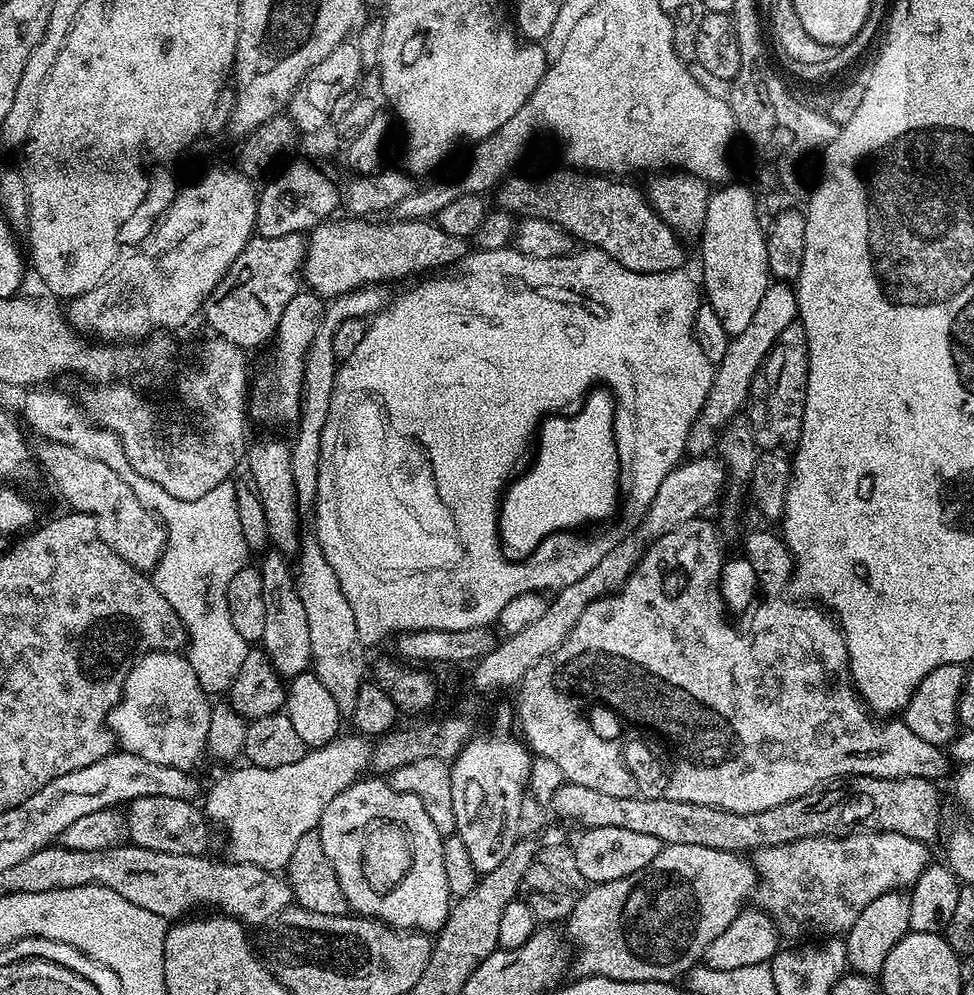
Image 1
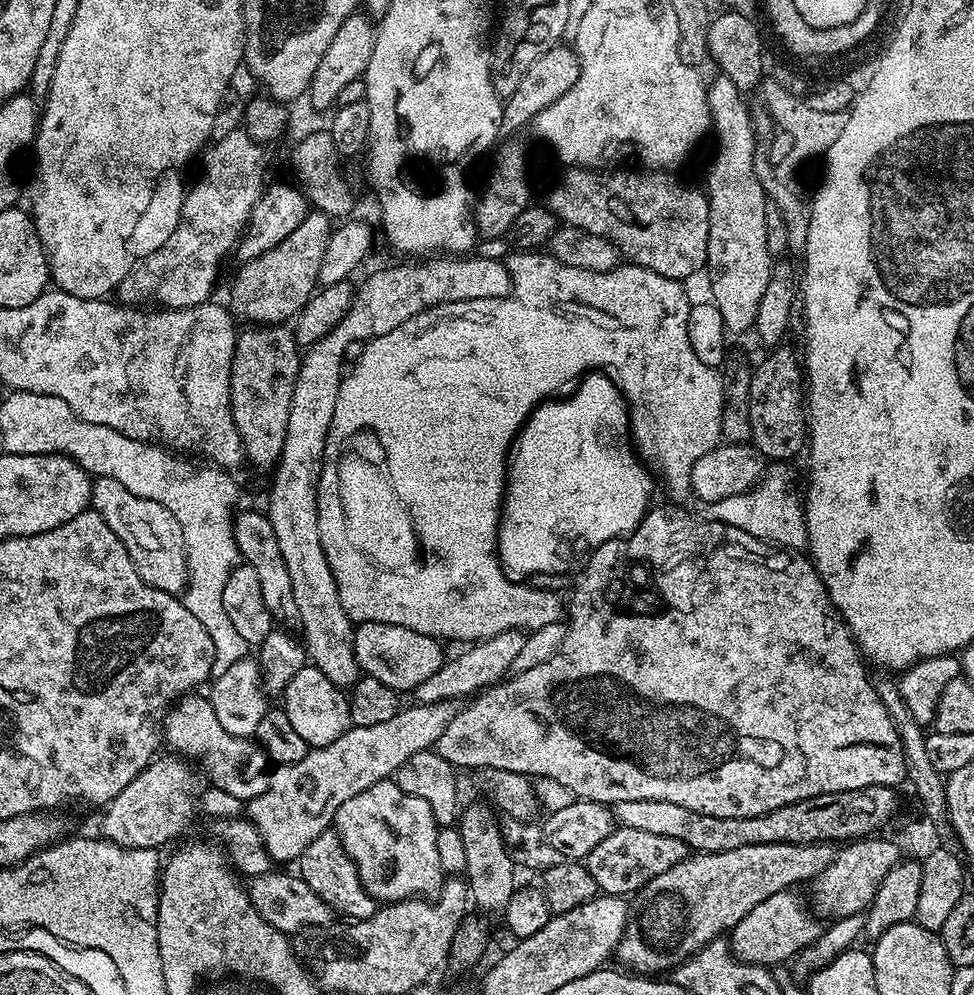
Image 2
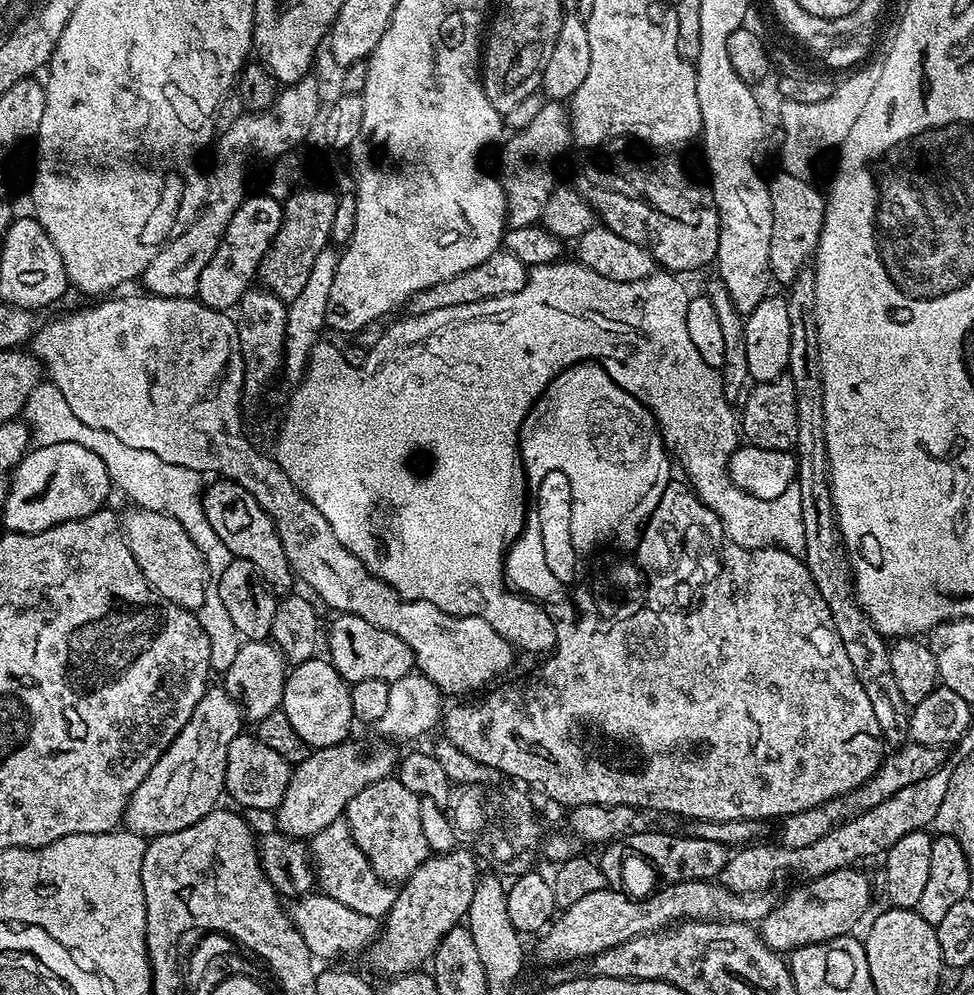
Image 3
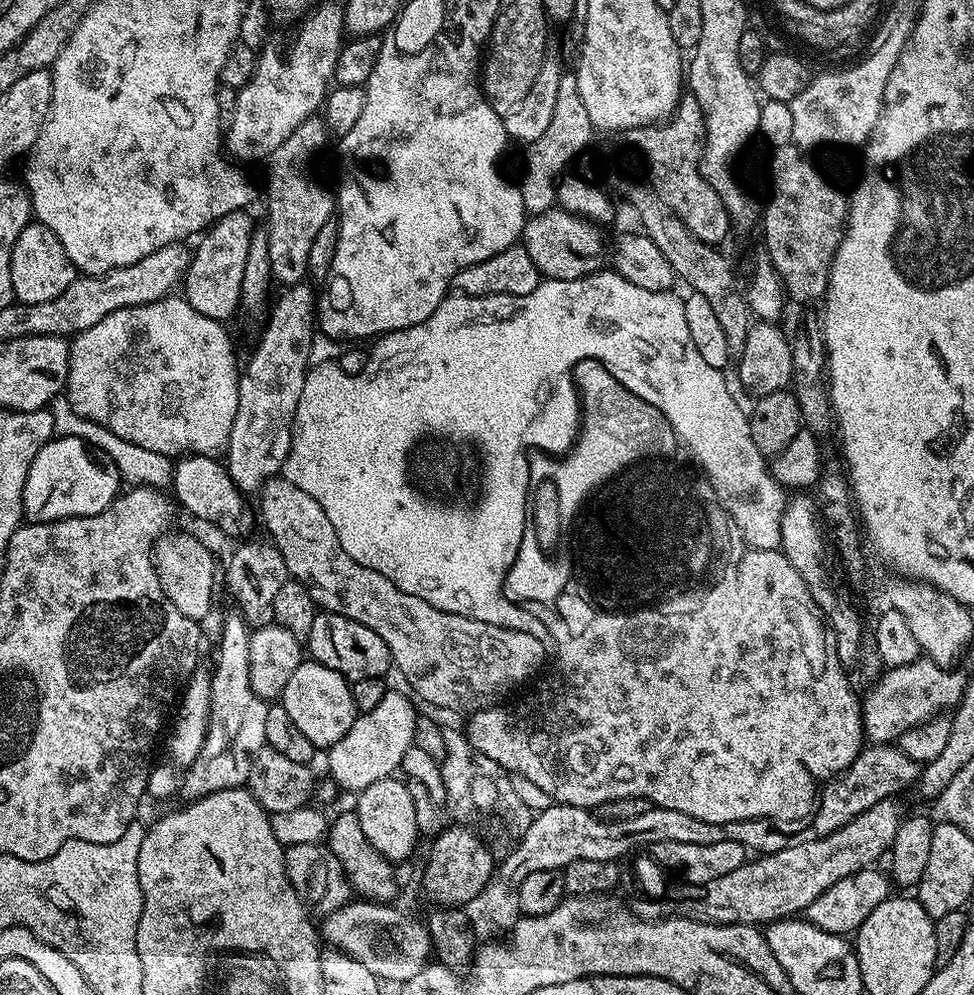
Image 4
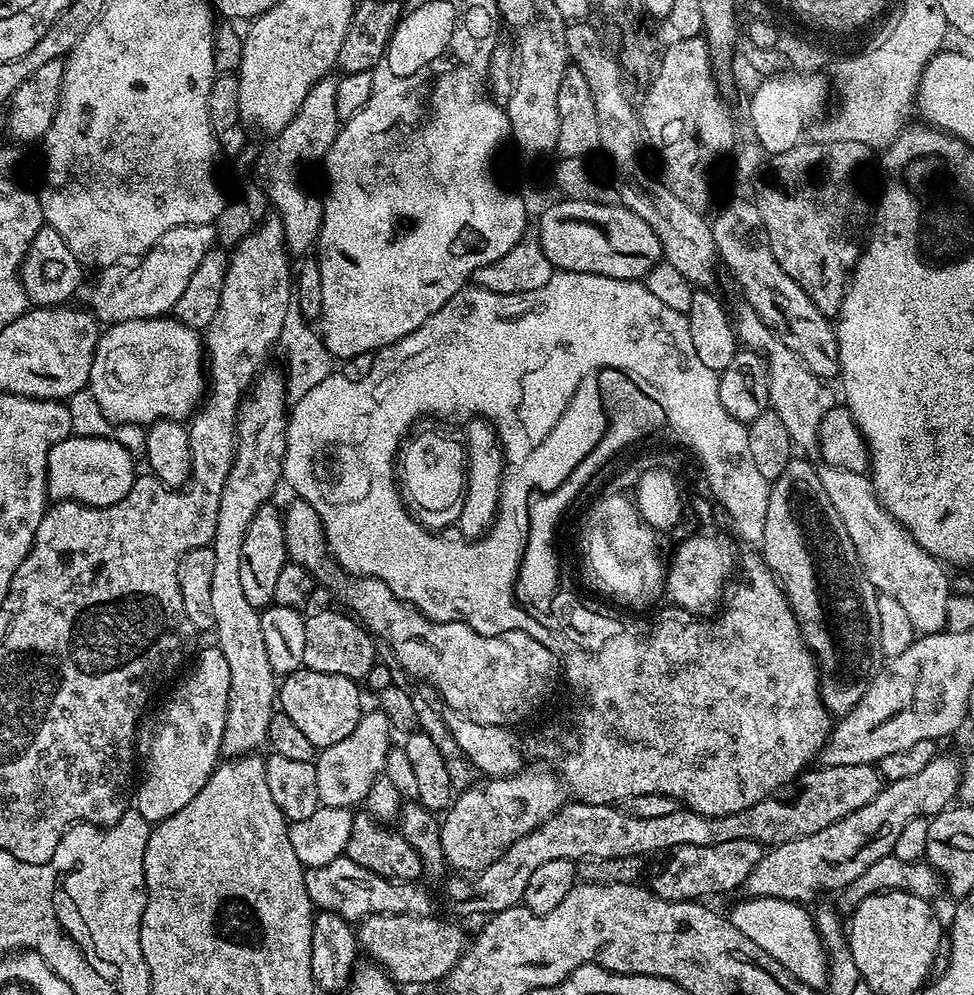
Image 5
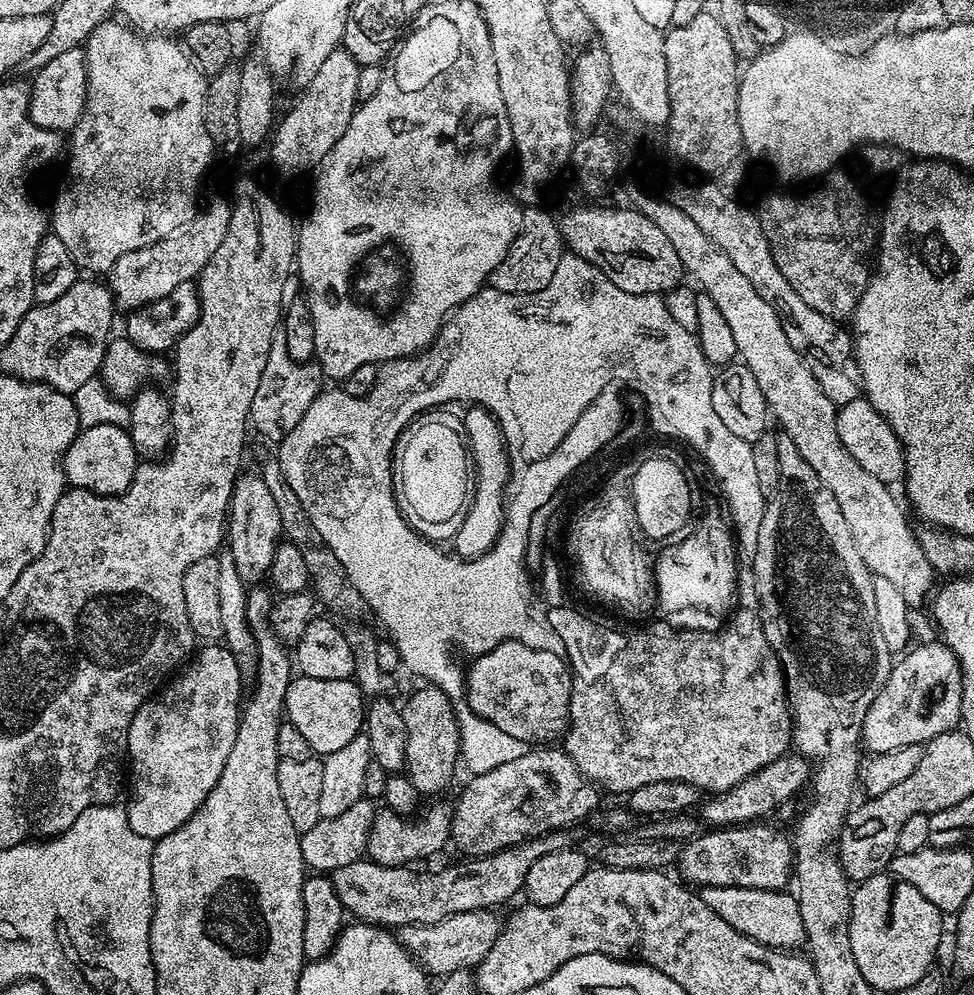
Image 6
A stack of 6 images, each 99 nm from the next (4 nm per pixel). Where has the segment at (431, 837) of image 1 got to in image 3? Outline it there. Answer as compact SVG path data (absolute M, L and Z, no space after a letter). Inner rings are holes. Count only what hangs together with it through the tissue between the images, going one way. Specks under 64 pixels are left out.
M399 778L374 782L366 786L362 794L354 794L354 798L350 798L346 819L354 840L383 880L407 880L430 855L422 834L422 821L418 819L419 805L420 797L406 790Z

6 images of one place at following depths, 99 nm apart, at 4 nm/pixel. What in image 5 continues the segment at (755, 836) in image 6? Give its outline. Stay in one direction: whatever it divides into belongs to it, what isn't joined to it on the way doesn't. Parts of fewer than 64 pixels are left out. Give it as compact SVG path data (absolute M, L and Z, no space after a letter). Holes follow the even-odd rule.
M734 838L734 842L718 842L718 846L678 846L667 857L672 867L671 895L685 900L720 896L723 892L743 889L750 870L758 866L765 849L758 842L746 838Z

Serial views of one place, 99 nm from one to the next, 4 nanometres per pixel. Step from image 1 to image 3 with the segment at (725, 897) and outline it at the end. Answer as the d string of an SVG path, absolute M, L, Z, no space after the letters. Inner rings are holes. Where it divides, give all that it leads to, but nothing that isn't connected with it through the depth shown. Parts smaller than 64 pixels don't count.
M951 767L934 770L934 774L922 778L922 782L902 786L902 790L886 798L886 802L878 802L878 806L853 815L843 824L837 824L822 838L818 838L818 842L810 842L810 846L785 848L779 842L756 842L751 846L741 847L729 855L728 865L719 874L719 883L731 892L763 892L771 889L771 884L783 876L825 876L834 870L859 865L859 860L864 860L867 856L879 857L887 854L890 846L898 842L898 838L906 838L906 834L923 832L935 825L938 810L946 798L946 790L950 790L951 777Z

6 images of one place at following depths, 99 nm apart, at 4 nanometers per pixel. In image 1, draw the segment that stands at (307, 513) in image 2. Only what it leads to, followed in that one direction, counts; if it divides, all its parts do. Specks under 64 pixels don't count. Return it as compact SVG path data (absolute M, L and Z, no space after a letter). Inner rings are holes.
M365 286L355 288L341 296L333 296L327 301L324 320L318 326L318 334L308 347L304 356L304 388L300 392L300 414L295 421L296 441L290 447L290 470L294 474L294 490L296 501L301 509L308 510L315 505L318 490L318 466L320 465L320 438L330 412L330 398L334 390L334 382L338 371L338 361L334 354L334 330L338 330L340 321L349 316L371 318L383 312L390 303L389 289L384 286ZM308 534L301 539L295 560L294 579L298 598L302 598L302 606L306 606L306 622L310 625L310 650L316 677L322 682L322 686L326 686L326 690L330 690L341 717L352 718L359 690L366 683L364 648L360 645L363 643L354 622L354 610L350 610L350 602L346 602L334 570L330 570L330 564L326 562L322 546L315 535Z

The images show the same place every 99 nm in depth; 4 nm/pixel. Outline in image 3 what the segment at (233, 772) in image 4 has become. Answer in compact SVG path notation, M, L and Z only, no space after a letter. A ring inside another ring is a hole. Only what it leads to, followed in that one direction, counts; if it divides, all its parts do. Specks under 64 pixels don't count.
M212 686L205 692L204 697L194 706L194 714L190 714L190 722L182 726L182 730L174 738L174 742L154 762L150 774L134 790L128 808L124 811L123 823L127 831L137 832L140 836L151 838L162 834L174 834L174 830L186 830L186 826L194 826L206 814L210 814L221 803L220 795L225 795L224 779L228 773L228 751L230 742L241 735L240 720L242 709L235 697L226 692L223 687Z

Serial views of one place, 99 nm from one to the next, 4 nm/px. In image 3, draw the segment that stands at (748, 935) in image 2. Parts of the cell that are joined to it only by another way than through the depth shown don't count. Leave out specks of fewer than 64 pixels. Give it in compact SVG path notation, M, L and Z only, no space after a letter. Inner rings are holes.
M859 867L834 870L811 881L812 889L792 892L788 900L777 903L774 914L760 921L758 931L769 948L781 953L791 953L793 948L817 944L849 935L852 927L863 918L872 904L872 884Z

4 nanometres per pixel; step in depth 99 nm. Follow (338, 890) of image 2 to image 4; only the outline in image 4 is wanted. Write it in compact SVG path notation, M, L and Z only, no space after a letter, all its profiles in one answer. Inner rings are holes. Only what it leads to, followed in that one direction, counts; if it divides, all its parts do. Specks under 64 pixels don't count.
M348 810L329 823L326 846L332 851L334 858L342 862L342 870L357 897L374 900L378 904L396 902L399 901L396 899L399 898L400 891L412 884L411 863L387 860L382 853L374 850L362 830L362 822L358 822L355 811Z

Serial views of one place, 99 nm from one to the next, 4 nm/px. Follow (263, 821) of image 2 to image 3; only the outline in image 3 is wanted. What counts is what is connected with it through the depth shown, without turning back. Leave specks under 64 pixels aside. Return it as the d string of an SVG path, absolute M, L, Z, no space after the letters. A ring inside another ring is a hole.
M352 742L309 751L306 759L293 767L284 800L275 809L279 831L295 838L310 838L318 834L318 830L330 826L330 822L341 819L347 813L348 803L354 794L362 794L366 786L389 779L397 764L397 757L388 752L363 756Z

